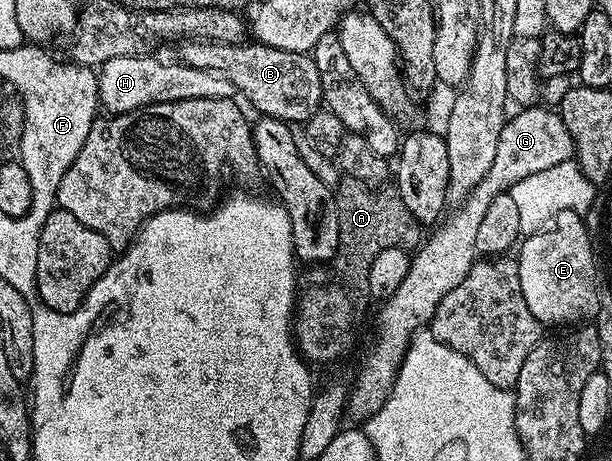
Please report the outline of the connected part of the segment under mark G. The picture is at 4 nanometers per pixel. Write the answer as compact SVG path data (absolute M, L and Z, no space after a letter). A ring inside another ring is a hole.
M522 107L515 111L517 113L514 116L512 113L506 119L499 134L499 144L495 146L495 158L487 174L483 174L483 182L471 190L468 198L454 211L457 213L440 225L441 232L435 233L430 240L428 237L416 249L409 261L407 278L399 282L399 290L395 290L392 298L380 305L377 333L373 336L377 345L362 358L361 369L357 372L357 385L353 384L348 393L347 412L357 422L372 418L381 409L383 402L387 402L413 333L424 329L432 321L439 302L443 302L443 298L447 298L447 294L451 294L451 290L455 290L455 286L467 278L474 260L479 256L479 225L487 214L487 206L491 206L499 194L523 182L523 178L531 178L531 174L539 174L539 170L551 170L551 166L559 166L559 162L574 159L573 139L560 111L553 109L552 112L549 108L541 107Z

